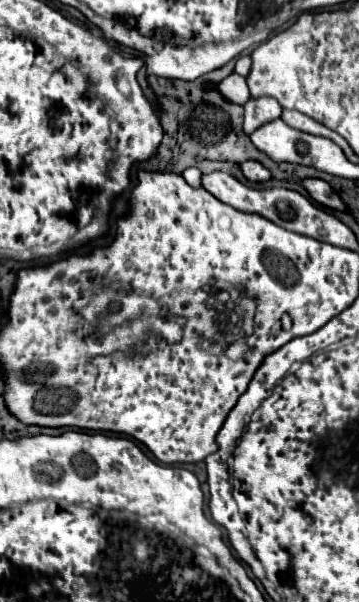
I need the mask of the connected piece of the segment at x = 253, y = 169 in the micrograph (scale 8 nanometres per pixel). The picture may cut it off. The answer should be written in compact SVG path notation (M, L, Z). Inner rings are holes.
M245 161L245 163L241 163L241 171L251 183L265 183L265 181L271 179L271 173L259 161Z

